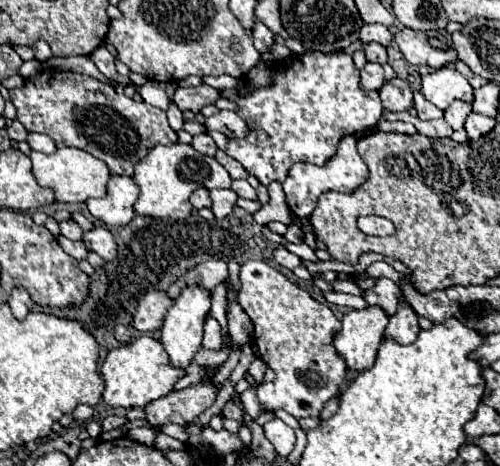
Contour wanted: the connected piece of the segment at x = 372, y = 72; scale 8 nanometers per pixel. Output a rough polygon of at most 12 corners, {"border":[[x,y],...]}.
{"border":[[367,62],[361,70],[361,86],[379,90],[383,86],[383,68]]}

